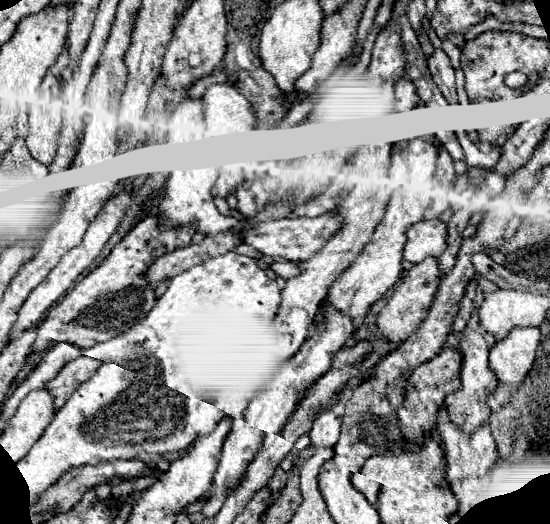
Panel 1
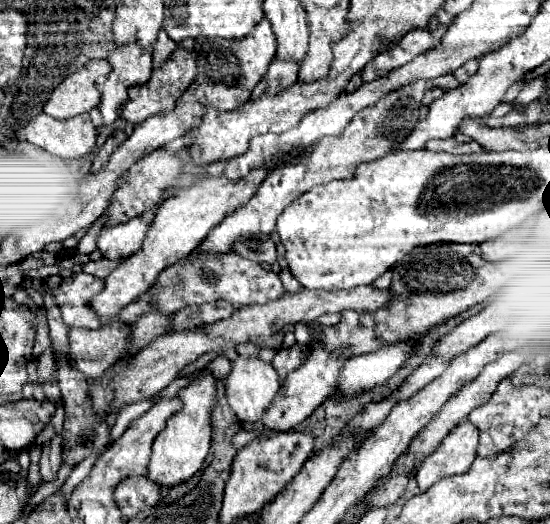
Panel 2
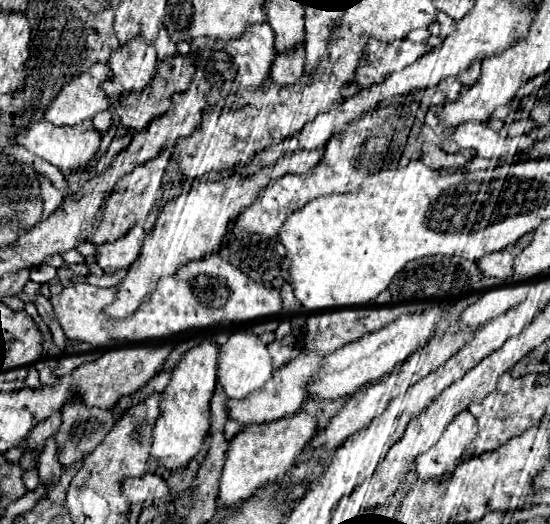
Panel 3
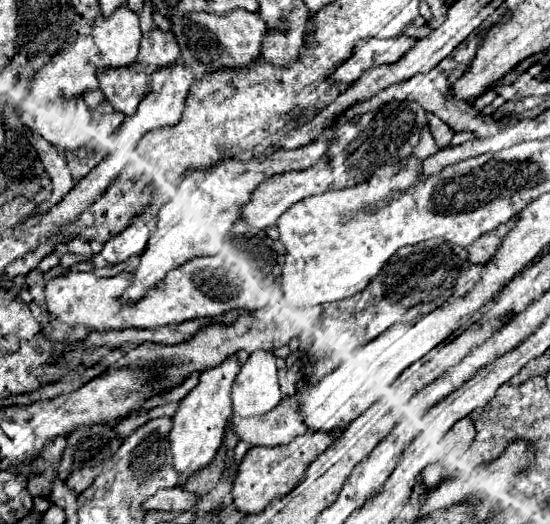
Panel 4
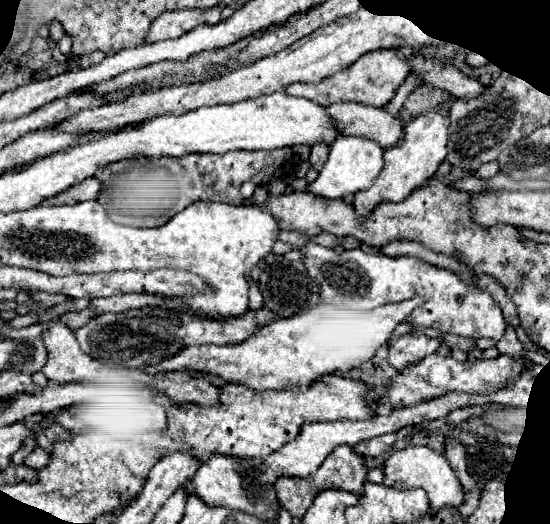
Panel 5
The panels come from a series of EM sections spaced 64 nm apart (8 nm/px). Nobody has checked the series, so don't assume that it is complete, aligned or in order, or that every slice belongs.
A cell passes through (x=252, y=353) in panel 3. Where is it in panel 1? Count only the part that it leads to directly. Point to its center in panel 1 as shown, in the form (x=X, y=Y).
(x=227, y=123)

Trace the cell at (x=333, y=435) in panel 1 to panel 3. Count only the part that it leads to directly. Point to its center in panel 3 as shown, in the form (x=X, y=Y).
(x=286, y=68)

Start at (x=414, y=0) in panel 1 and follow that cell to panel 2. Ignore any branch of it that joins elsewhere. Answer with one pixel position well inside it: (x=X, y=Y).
(x=51, y=456)

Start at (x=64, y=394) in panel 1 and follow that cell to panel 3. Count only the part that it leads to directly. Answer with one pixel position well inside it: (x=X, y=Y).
(x=500, y=266)

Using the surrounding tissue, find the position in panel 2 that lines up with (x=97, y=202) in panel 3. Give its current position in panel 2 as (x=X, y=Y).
(x=95, y=190)

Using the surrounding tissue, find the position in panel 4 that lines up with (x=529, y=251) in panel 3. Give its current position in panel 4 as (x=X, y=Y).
(x=522, y=231)

